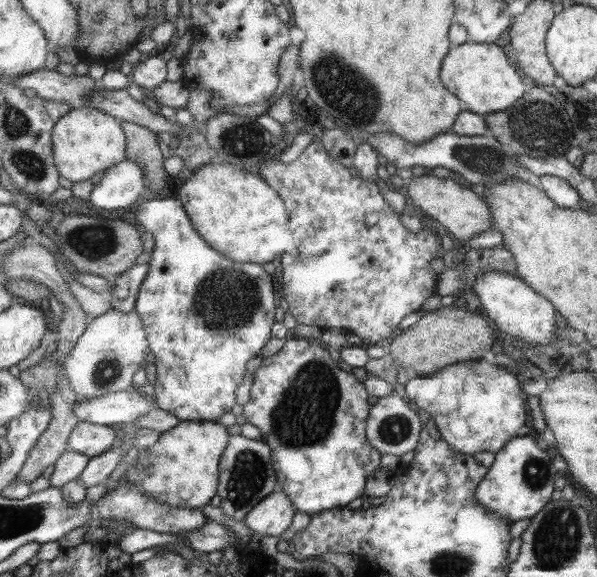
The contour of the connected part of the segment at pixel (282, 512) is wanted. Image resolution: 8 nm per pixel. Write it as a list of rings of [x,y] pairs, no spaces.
[[[275,490],[260,500],[243,518],[245,525],[258,536],[280,536],[294,516],[294,506],[285,494]]]

